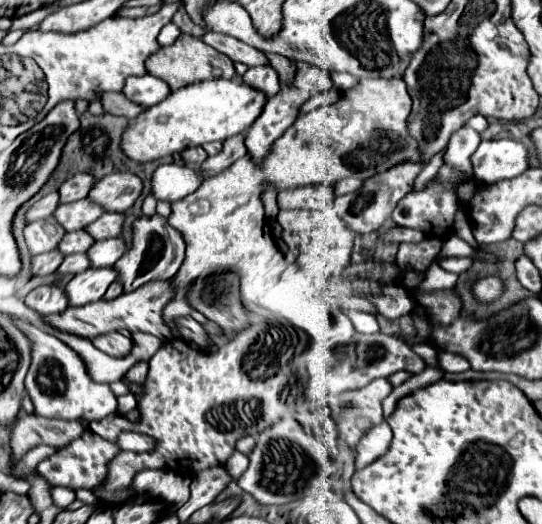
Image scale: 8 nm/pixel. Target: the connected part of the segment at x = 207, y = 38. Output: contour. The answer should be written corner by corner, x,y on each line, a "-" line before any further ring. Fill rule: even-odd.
208,31
204,37
202,37
204,43
208,43
210,47
214,47
216,51
228,55
232,61
238,61
238,63
244,63
248,67
256,67
256,65
268,65
268,59
266,55
256,49
256,47
250,47
234,37
228,37
228,35
222,35
222,33
214,33
214,31

